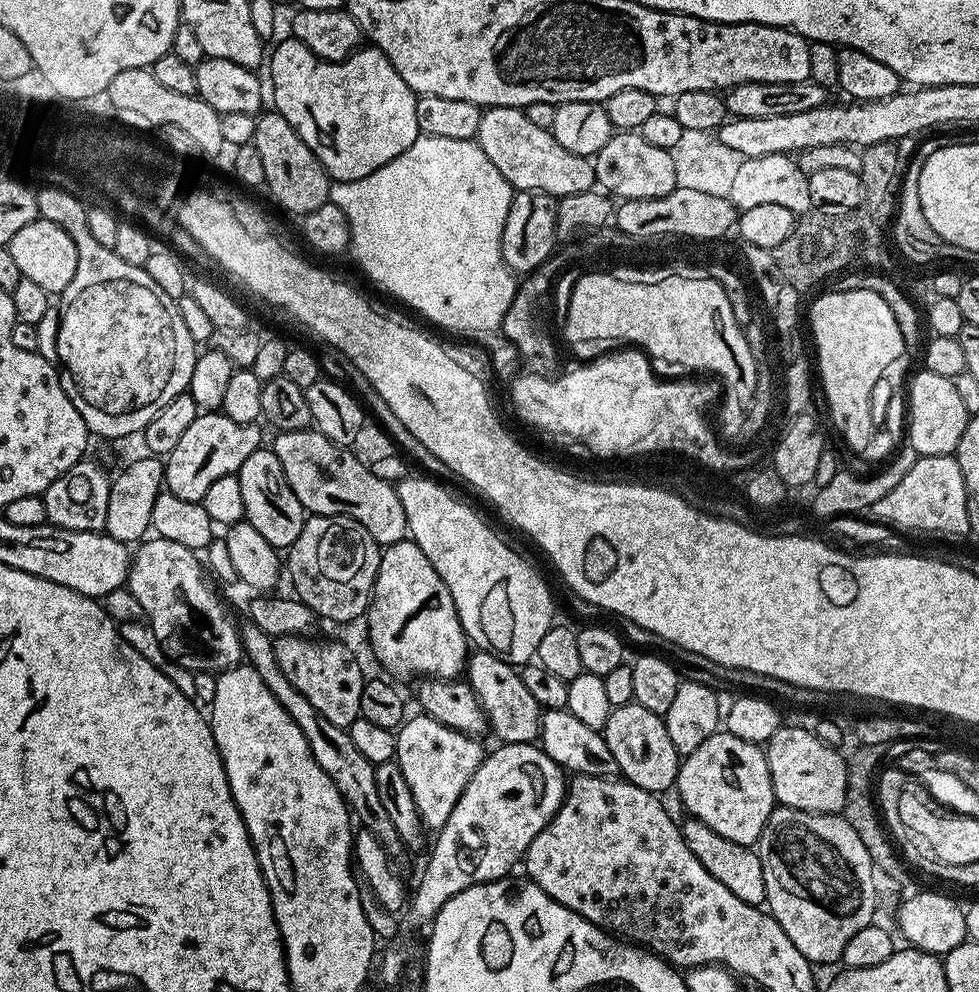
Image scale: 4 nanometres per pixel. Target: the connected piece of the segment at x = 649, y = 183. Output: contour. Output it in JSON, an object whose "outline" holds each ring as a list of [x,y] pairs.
{"outline":[[[617,131],[610,138],[610,142],[606,142],[606,146],[596,152],[594,167],[597,185],[621,201],[662,198],[678,186],[672,153],[658,146],[650,146],[650,142],[646,142],[646,138],[642,138],[639,131]]]}

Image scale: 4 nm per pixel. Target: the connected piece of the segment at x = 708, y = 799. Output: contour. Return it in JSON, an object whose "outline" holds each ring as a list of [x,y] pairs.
{"outline":[[[718,730],[698,750],[683,757],[674,788],[680,791],[681,802],[695,819],[706,822],[722,838],[749,846],[760,839],[773,808],[777,807],[765,749],[742,742],[742,738],[734,738],[726,730]]]}

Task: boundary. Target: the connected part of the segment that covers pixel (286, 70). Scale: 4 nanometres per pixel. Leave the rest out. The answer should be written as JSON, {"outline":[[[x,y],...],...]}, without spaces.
{"outline":[[[285,38],[273,52],[271,49],[270,60],[271,56],[271,103],[272,100],[276,103],[273,104],[275,111],[280,112],[290,126],[294,126],[298,138],[310,146],[333,181],[357,180],[366,178],[366,174],[374,174],[374,170],[398,158],[398,154],[402,154],[402,150],[406,150],[422,134],[418,126],[417,93],[402,82],[402,74],[390,66],[380,48],[361,46],[345,60],[319,60],[302,42]]]}

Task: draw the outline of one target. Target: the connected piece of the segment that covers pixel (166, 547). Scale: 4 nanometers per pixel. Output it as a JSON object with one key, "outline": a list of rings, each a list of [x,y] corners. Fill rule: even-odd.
{"outline":[[[159,538],[145,539],[143,543],[132,552],[132,565],[128,571],[128,582],[126,586],[130,590],[130,594],[134,594],[134,598],[138,598],[138,606],[142,606],[147,625],[151,627],[154,634],[157,635],[158,642],[161,644],[162,650],[169,659],[174,663],[177,663],[178,666],[188,668],[192,673],[210,672],[213,674],[219,674],[226,671],[227,668],[235,668],[237,664],[245,659],[244,644],[240,640],[238,620],[235,620],[235,618],[228,613],[227,606],[216,597],[215,590],[208,585],[208,580],[204,577],[204,574],[206,575],[205,565],[202,563],[201,557],[199,560],[196,556],[199,555],[197,555],[193,549],[181,546],[179,542],[170,542],[169,540],[162,540]]]}

